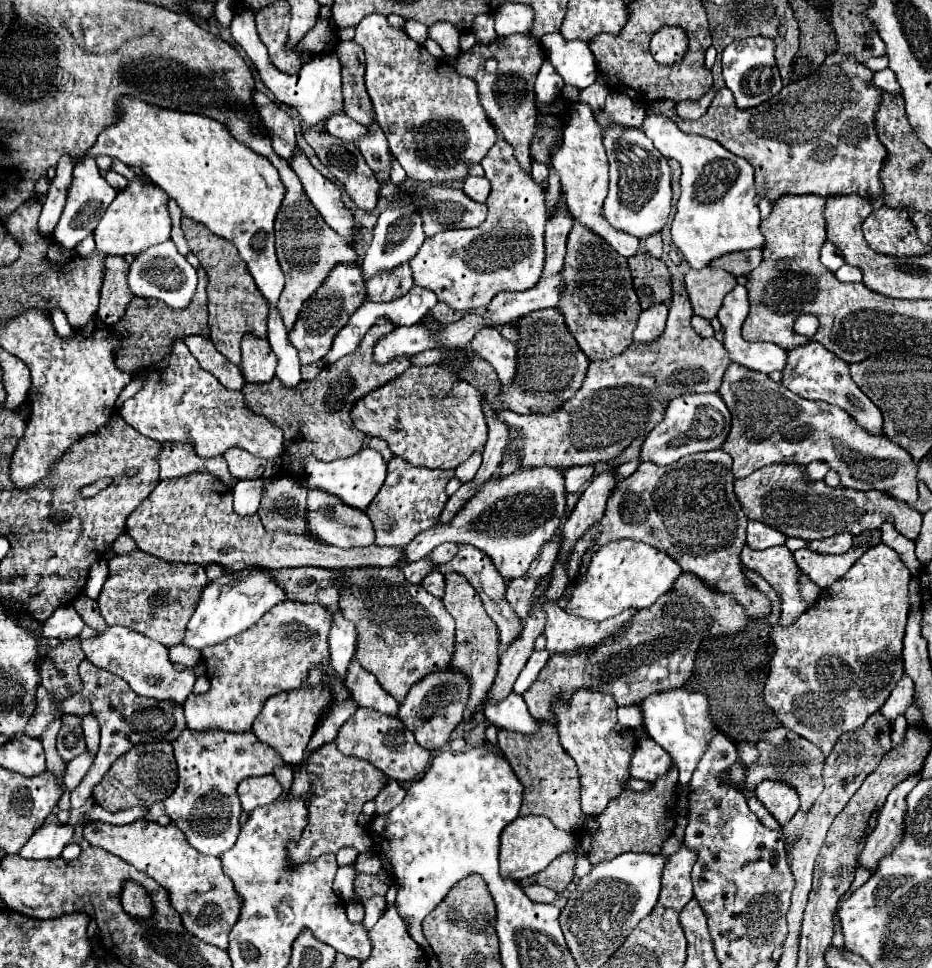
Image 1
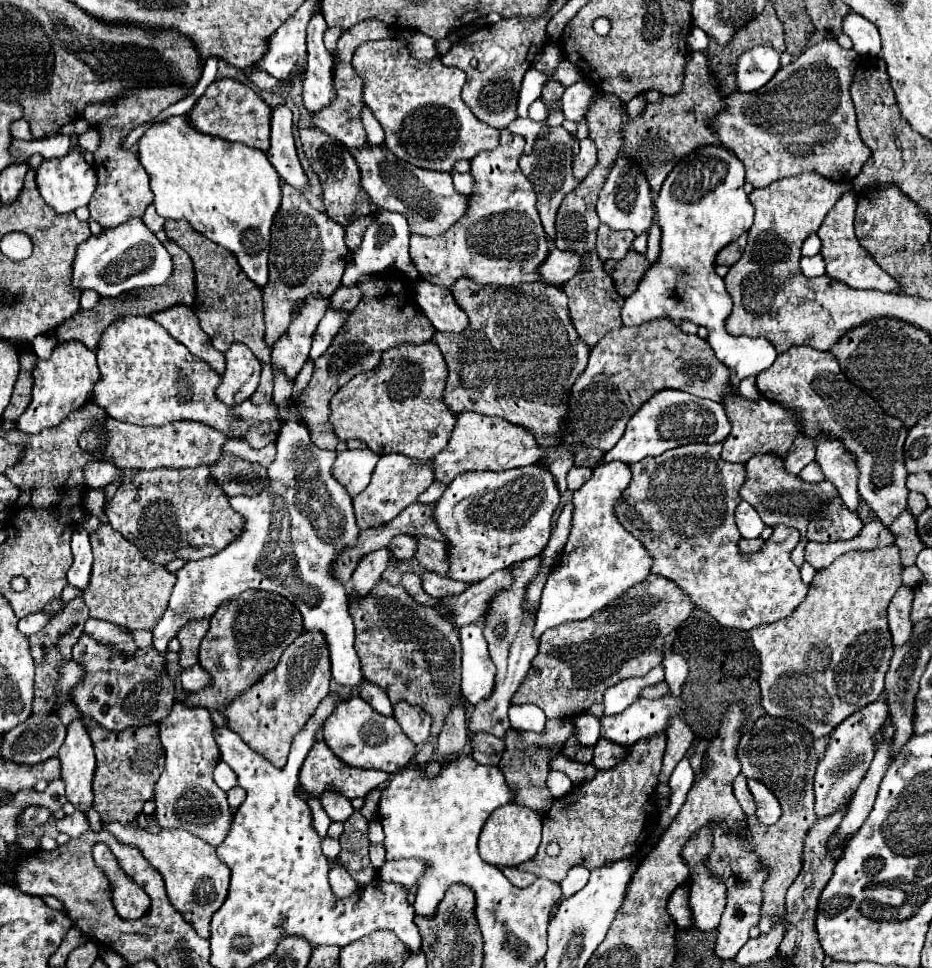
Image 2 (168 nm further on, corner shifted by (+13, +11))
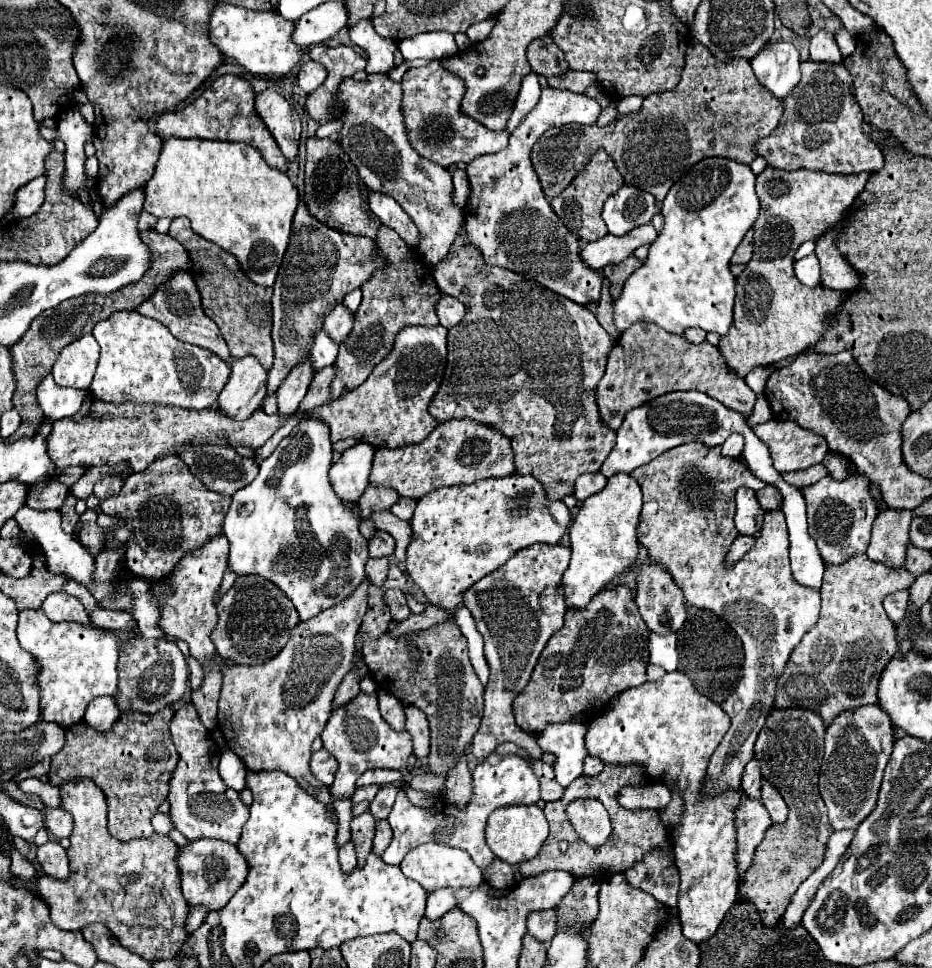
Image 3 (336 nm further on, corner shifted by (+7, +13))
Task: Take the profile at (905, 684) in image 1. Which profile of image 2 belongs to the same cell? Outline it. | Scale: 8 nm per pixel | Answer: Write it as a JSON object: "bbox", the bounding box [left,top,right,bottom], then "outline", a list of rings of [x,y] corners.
{"bbox":[815,699,887,817],"outline":[[[877,699],[865,705],[861,711],[849,715],[841,725],[835,727],[831,733],[831,741],[823,761],[815,773],[815,813],[817,817],[831,815],[835,809],[845,805],[855,789],[859,787],[861,779],[865,777],[871,761],[873,761],[873,735],[881,729],[887,721],[887,703],[885,699]]]}

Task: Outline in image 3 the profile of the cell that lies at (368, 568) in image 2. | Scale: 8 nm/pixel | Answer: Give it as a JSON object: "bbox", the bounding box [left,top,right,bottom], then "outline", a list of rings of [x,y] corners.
{"bbox":[217,579,369,803],"outline":[[[369,579],[347,601],[295,625],[283,651],[267,663],[223,669],[217,727],[227,747],[243,761],[247,771],[283,771],[323,803],[331,803],[331,795],[309,771],[311,743],[325,729],[333,709],[333,695],[341,679],[351,671],[355,635],[367,611],[367,587]]]}

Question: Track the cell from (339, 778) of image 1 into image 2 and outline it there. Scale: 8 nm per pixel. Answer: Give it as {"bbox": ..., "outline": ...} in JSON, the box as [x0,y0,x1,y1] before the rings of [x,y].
{"bbox":[299,741,389,799],"outline":[[[317,741],[309,755],[303,761],[303,767],[299,771],[299,785],[307,791],[309,797],[321,799],[323,793],[327,791],[335,791],[347,799],[355,799],[355,797],[365,797],[373,787],[379,787],[381,783],[385,783],[389,779],[387,773],[383,771],[375,771],[375,769],[361,769],[361,767],[353,767],[347,765],[345,761],[341,761],[329,747],[325,741]]]}

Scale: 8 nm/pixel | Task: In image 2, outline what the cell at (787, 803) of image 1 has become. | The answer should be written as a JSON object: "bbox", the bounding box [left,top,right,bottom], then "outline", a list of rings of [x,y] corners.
{"bbox":[747,779,781,825],"outline":[[[749,779],[747,785],[749,785],[749,791],[751,791],[751,795],[755,797],[755,803],[757,803],[759,823],[763,823],[763,825],[777,823],[779,817],[781,817],[781,805],[779,805],[777,797],[761,781]]]}

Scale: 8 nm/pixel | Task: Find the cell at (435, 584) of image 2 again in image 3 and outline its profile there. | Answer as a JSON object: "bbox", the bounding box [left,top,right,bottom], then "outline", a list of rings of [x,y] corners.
{"bbox":[463,543,571,761],"outline":[[[535,543],[527,549],[519,549],[505,565],[467,589],[467,595],[463,597],[463,605],[473,613],[477,629],[485,639],[485,659],[491,669],[489,683],[485,687],[483,721],[471,745],[471,753],[477,759],[485,759],[501,743],[515,743],[531,761],[541,761],[543,757],[537,737],[523,733],[515,725],[511,703],[527,685],[535,661],[539,659],[549,637],[563,627],[567,603],[561,579],[569,567],[569,557],[571,549],[559,543]]]}

